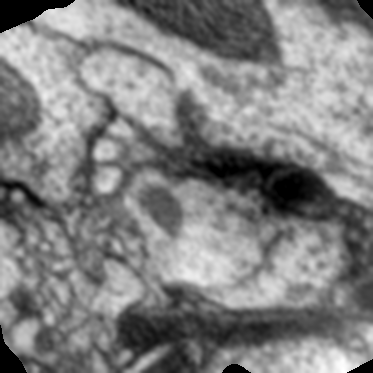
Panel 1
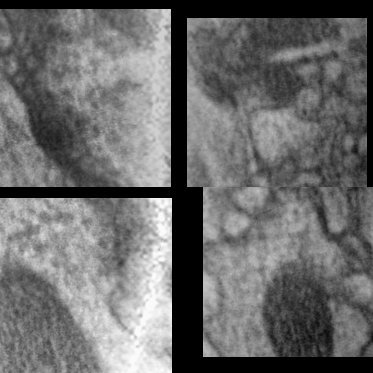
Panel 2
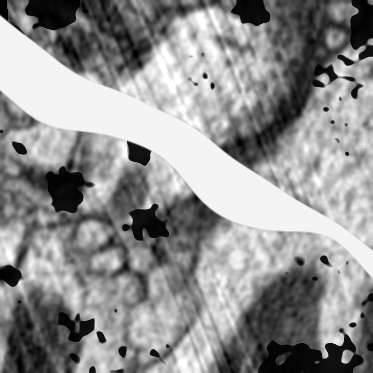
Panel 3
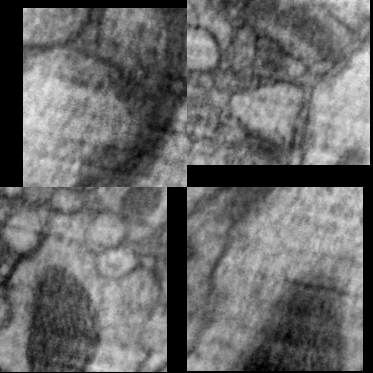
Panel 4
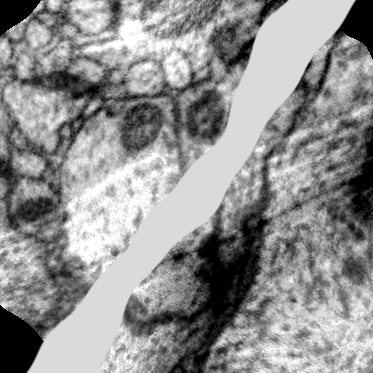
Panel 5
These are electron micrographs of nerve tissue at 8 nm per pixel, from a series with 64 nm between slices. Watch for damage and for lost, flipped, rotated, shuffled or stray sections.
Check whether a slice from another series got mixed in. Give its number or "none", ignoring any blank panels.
none

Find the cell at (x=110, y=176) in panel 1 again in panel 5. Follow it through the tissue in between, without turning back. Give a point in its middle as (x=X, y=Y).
(x=145, y=78)

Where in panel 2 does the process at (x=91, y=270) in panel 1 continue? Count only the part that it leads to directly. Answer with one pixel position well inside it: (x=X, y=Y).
(x=281, y=176)

